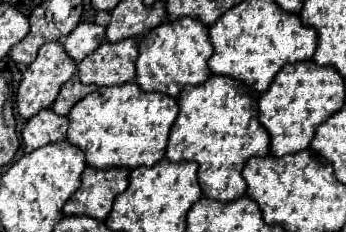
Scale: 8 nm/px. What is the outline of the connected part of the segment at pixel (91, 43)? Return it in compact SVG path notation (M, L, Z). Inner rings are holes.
M81 22L65 38L63 48L71 60L79 62L85 56L89 56L91 52L95 52L103 40L105 40L105 28L103 26L97 26L93 22Z

